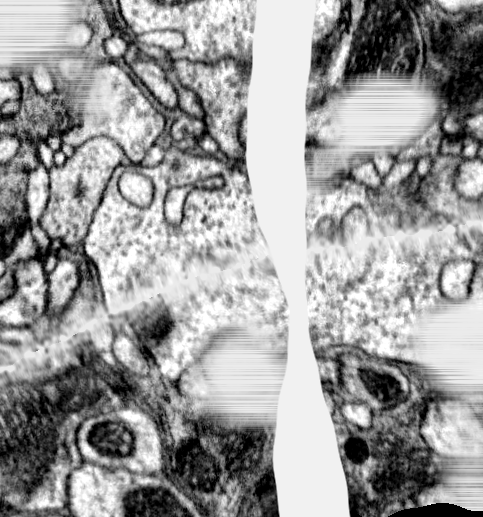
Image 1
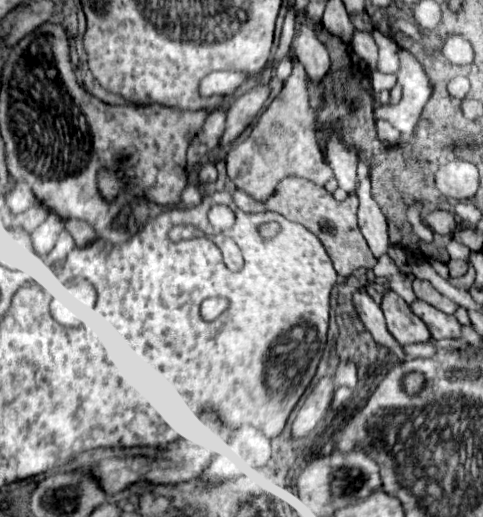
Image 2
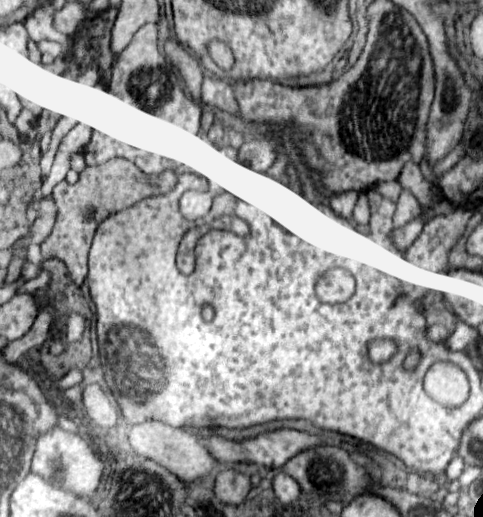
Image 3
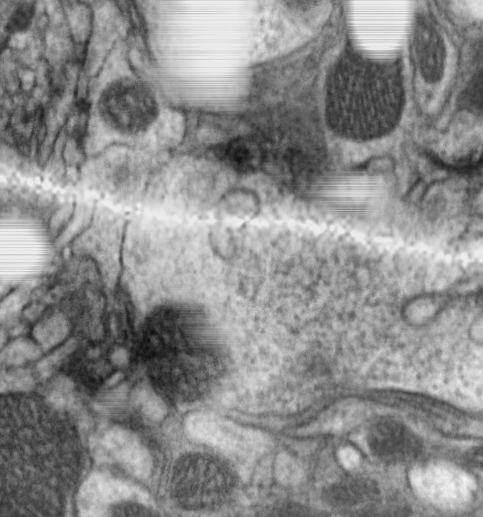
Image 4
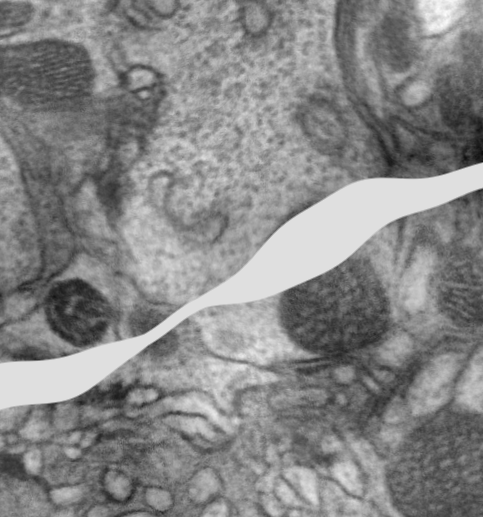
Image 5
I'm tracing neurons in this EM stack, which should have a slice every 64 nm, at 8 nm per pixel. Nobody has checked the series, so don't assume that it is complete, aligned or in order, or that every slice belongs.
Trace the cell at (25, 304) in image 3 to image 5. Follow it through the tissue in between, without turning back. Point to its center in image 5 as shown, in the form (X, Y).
(330, 442)

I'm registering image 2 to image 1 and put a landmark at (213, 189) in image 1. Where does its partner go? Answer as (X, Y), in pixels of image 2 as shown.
(183, 241)

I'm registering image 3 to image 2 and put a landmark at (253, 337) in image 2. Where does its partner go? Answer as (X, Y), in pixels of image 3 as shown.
(170, 344)

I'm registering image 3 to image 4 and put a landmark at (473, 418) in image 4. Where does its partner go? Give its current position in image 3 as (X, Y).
(413, 472)

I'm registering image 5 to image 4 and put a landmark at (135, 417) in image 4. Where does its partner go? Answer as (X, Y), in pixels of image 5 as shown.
(405, 360)

